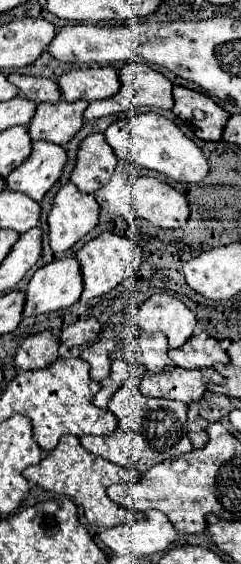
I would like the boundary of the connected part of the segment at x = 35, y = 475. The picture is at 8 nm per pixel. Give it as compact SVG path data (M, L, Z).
M63 435L63 439L59 439L57 447L45 459L41 459L37 465L27 467L23 471L23 475L31 483L35 483L35 485L39 485L39 487L43 487L47 491L63 493L63 495L69 495L71 499L75 499L79 505L83 505L87 521L91 525L95 525L97 529L115 527L115 525L123 523L127 519L127 515L129 515L129 511L125 507L119 507L117 503L113 503L107 497L107 493L105 493L107 487L115 485L115 483L137 481L139 479L137 471L113 465L111 461L105 461L105 459L95 457L93 453L85 451L81 441L79 441L79 437L75 437L75 435Z

